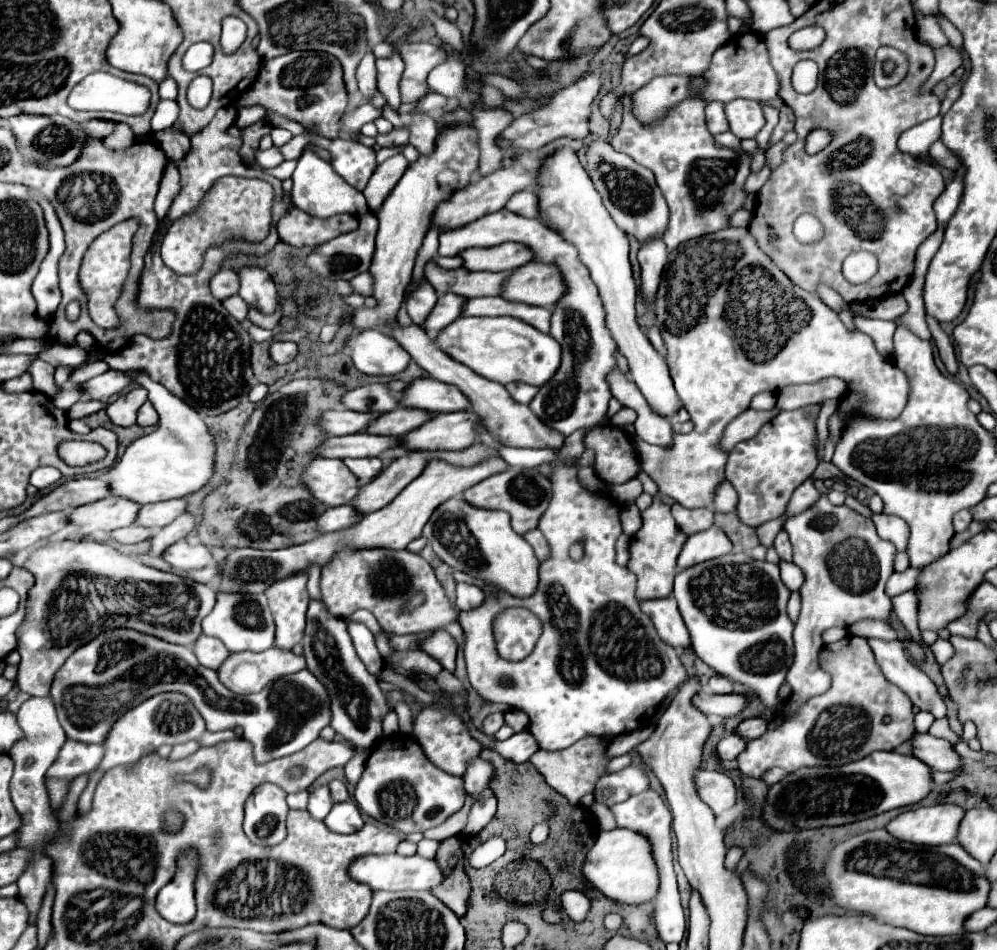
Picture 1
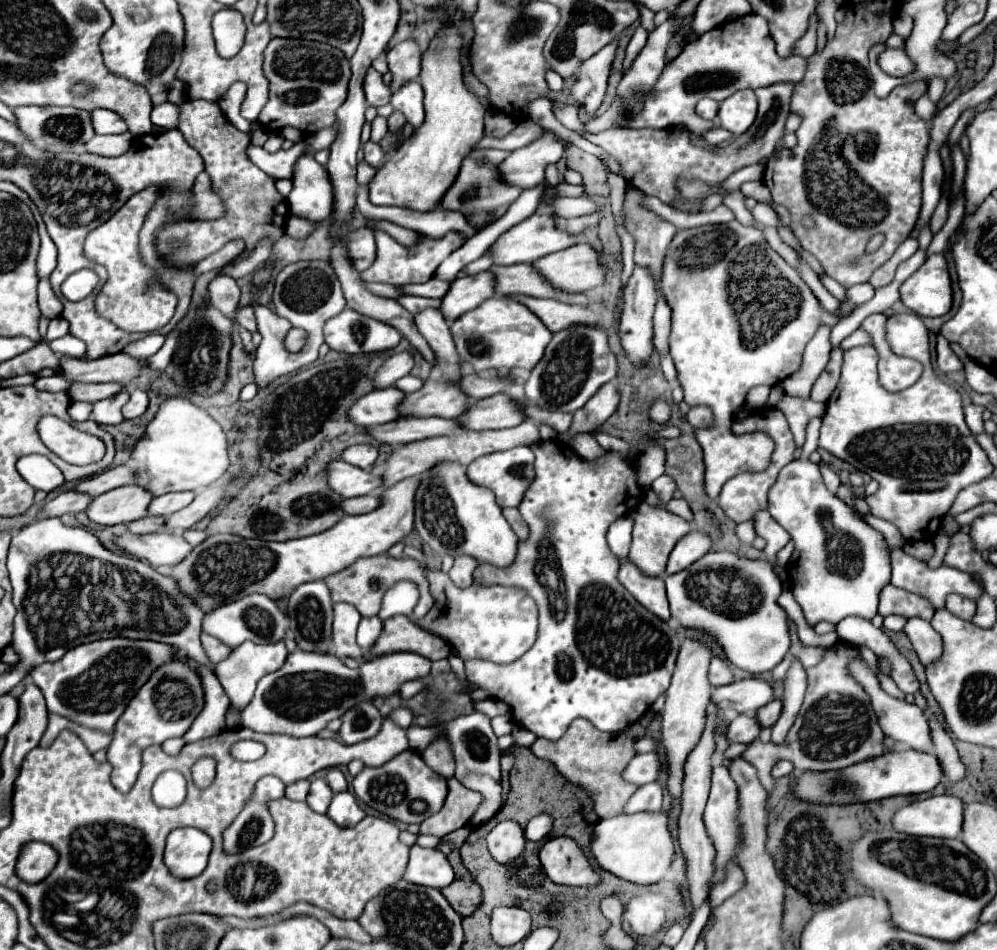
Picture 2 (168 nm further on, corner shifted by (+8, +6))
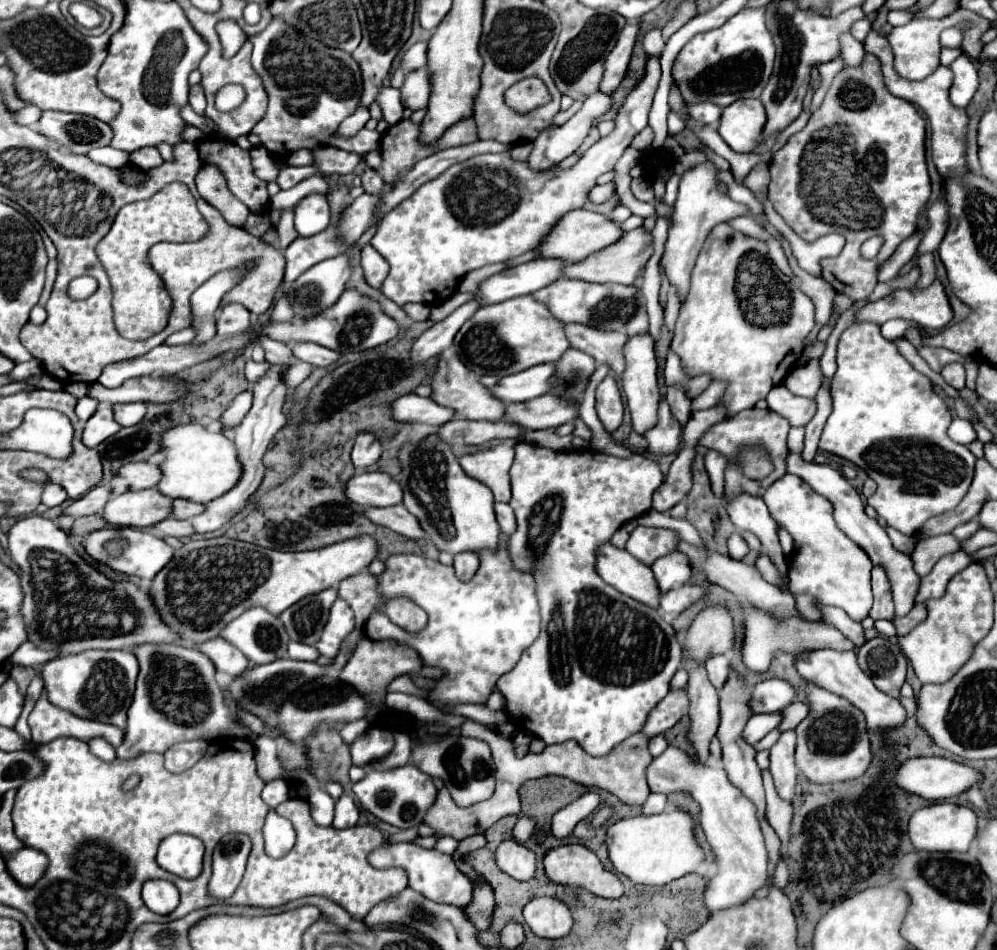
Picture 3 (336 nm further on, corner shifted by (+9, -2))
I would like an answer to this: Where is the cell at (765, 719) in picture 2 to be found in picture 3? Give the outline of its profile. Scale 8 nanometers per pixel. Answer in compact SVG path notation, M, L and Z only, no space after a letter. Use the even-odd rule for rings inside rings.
M793 702L785 710L781 710L781 724L777 726L779 732L795 728L807 714L807 706L803 702Z

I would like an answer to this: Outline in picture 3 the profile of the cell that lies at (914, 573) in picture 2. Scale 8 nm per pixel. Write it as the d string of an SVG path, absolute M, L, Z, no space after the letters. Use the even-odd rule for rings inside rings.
M789 454L787 458L787 472L791 474L797 474L801 476L815 492L823 494L831 504L833 504L833 516L835 516L835 522L841 530L845 530L845 534L857 542L871 558L871 562L875 566L881 566L885 572L887 572L887 578L889 578L889 584L891 584L891 592L893 592L893 600L895 600L895 614L897 616L905 616L911 606L915 604L915 596L919 592L919 586L921 586L921 576L913 570L913 562L911 562L911 556L899 552L893 548L885 528L881 528L877 524L877 520L871 520L865 510L863 510L863 502L857 494L857 490L847 482L845 476L841 476L837 470L833 470L831 466L821 466L821 464L807 464L803 462L803 458L799 454Z

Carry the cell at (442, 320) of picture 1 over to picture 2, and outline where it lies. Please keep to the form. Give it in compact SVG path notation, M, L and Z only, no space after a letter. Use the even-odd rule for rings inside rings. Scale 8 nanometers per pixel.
M490 270L478 272L474 276L458 278L450 284L448 294L442 298L442 314L446 320L456 320L468 310L478 308L484 300L496 294L496 278Z

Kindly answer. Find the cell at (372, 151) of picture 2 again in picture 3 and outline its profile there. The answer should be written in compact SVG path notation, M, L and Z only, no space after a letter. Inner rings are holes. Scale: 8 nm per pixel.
M365 166L361 178L363 178L363 188L365 188L365 192L379 192L379 190L383 190L383 186L385 186L383 176L381 176L377 170L369 168L369 166Z

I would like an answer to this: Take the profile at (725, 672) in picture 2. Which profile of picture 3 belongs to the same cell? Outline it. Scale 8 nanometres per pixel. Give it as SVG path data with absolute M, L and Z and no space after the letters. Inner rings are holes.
M719 654L719 656L713 656L709 658L709 662L705 662L705 668L707 668L707 676L709 676L709 682L721 690L731 674L731 666L729 666L729 658Z

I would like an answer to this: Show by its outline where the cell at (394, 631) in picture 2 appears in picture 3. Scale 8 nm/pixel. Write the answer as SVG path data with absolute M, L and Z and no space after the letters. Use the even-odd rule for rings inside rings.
M367 636L363 640L365 642L359 642L353 656L347 660L347 664L341 672L341 680L355 686L359 692L365 692L365 698L369 698L371 702L385 700L387 686L393 678L403 676L403 674L411 674L411 672L417 672L423 668L423 660L409 646L403 646L399 642L393 642L393 640L371 640Z

